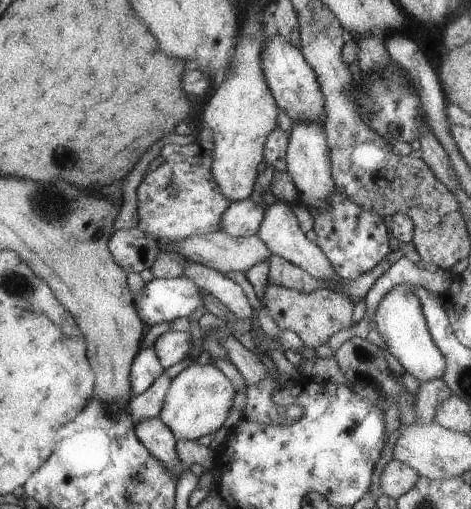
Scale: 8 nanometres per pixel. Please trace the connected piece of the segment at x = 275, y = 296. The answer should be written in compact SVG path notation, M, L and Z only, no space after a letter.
M268 284L261 300L265 302L265 308L271 314L271 318L281 328L297 334L307 348L317 349L327 345L334 334L346 331L354 325L352 315L356 302L339 291L332 291L329 288L319 288L311 294L303 294L285 286Z

